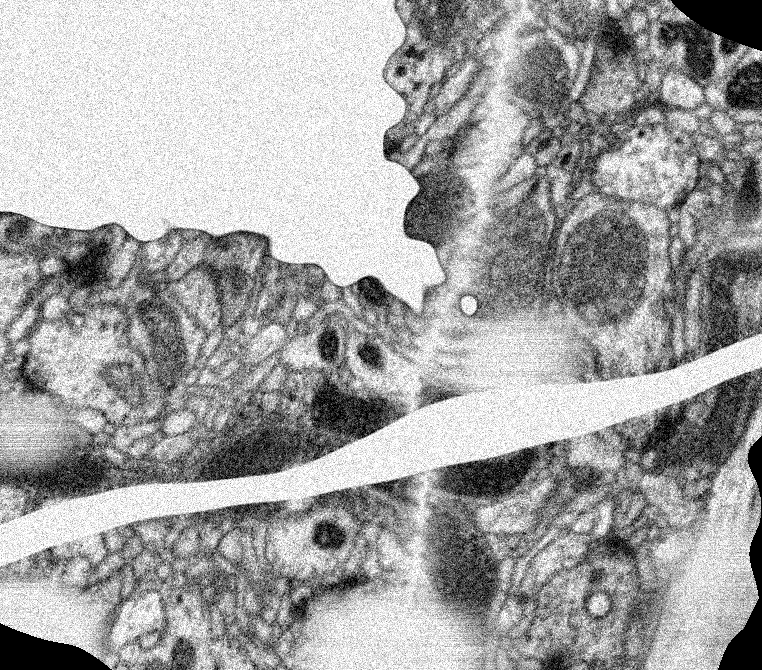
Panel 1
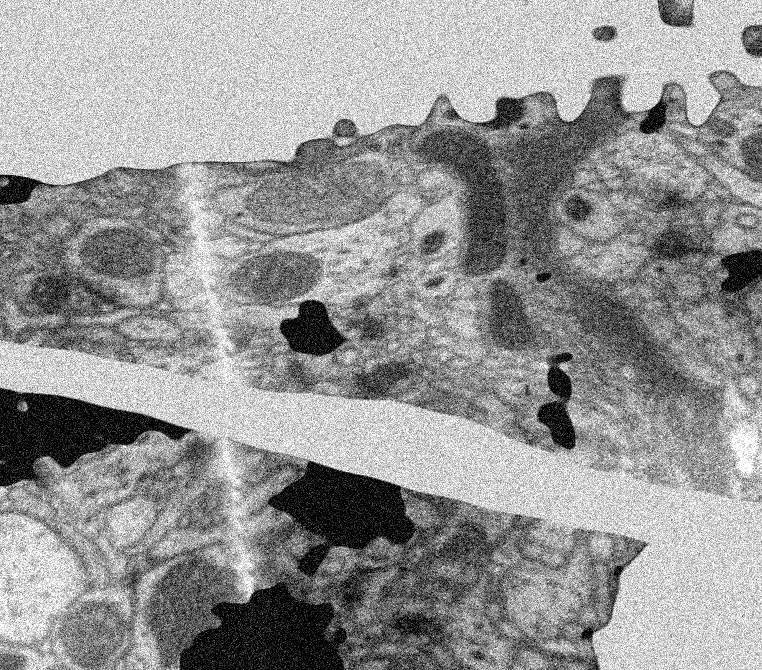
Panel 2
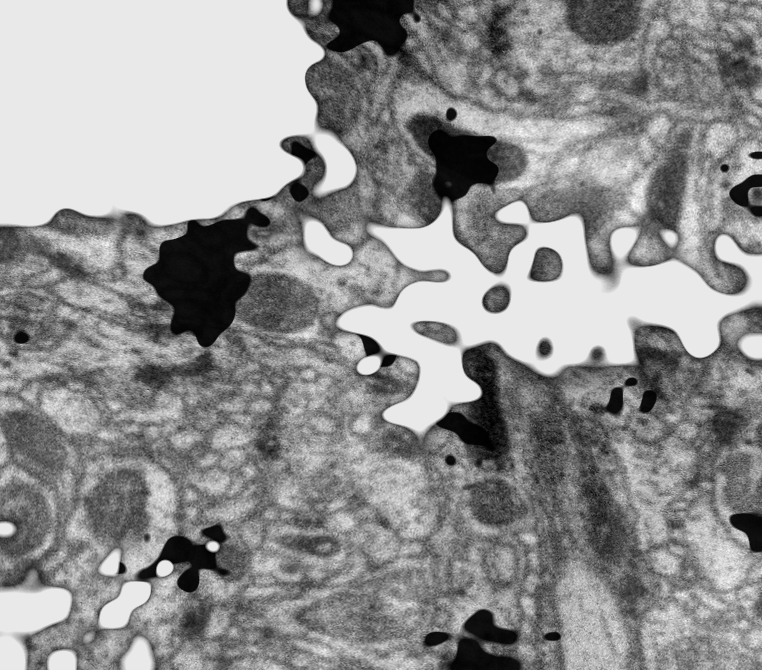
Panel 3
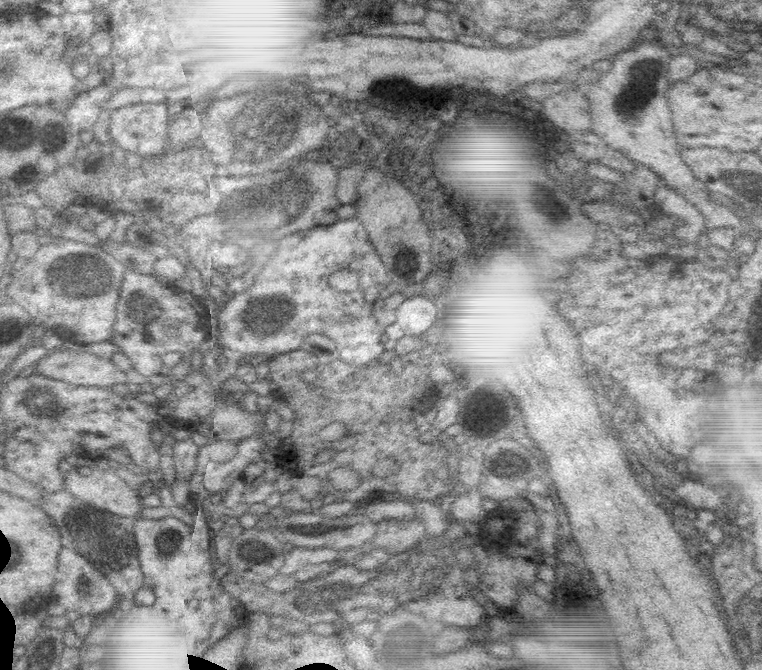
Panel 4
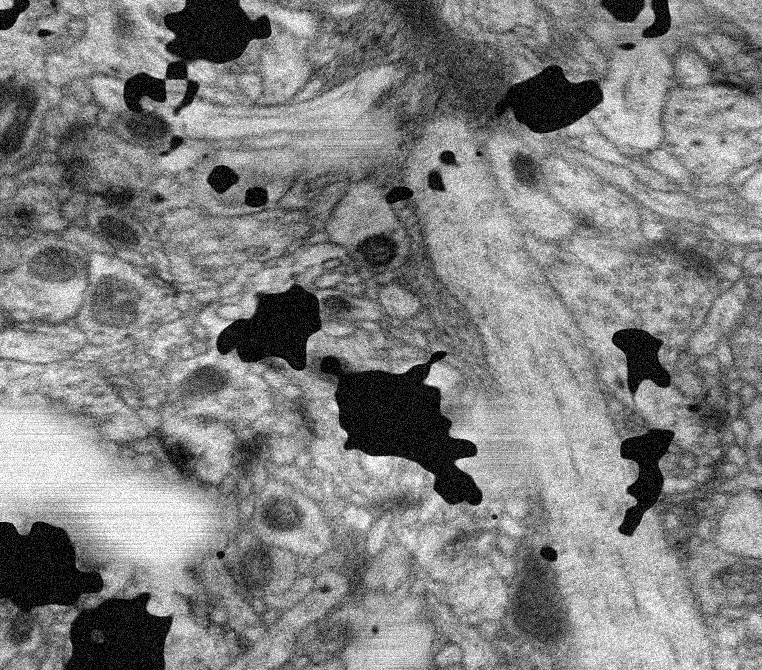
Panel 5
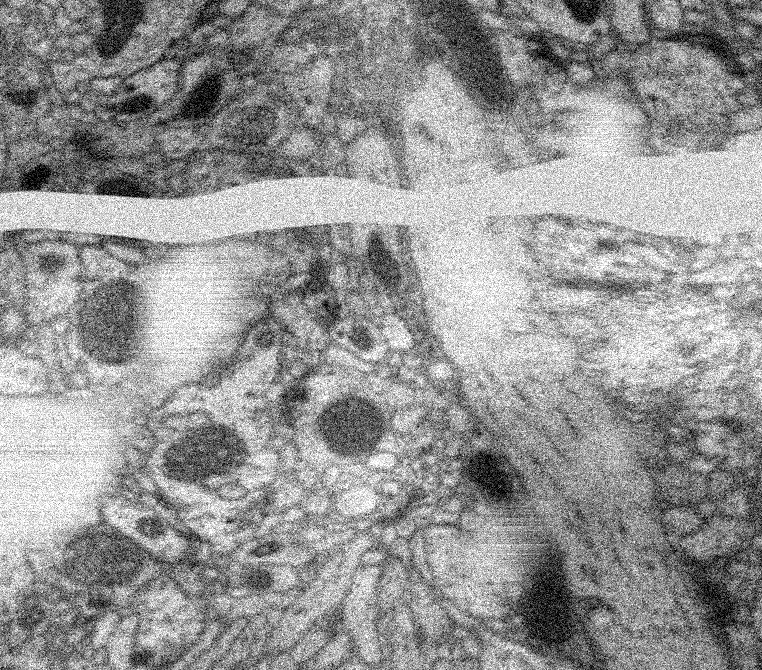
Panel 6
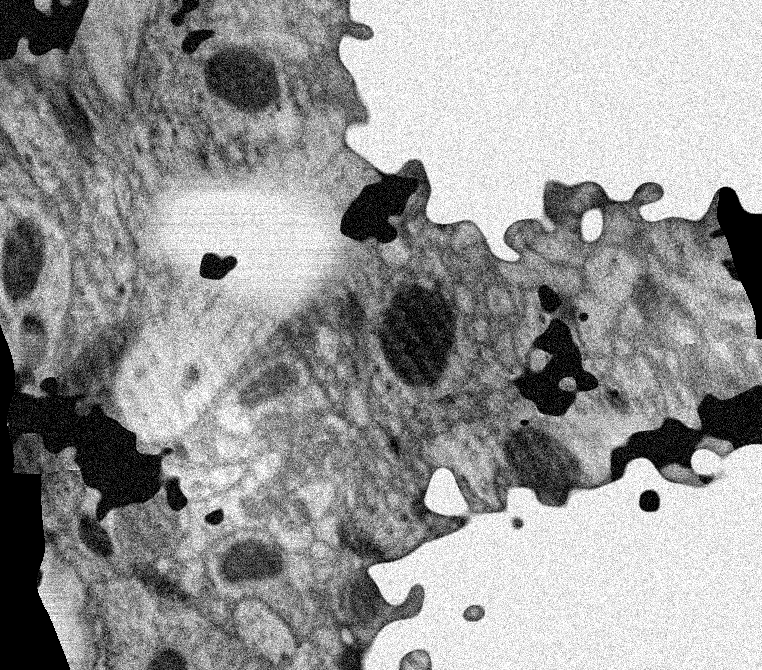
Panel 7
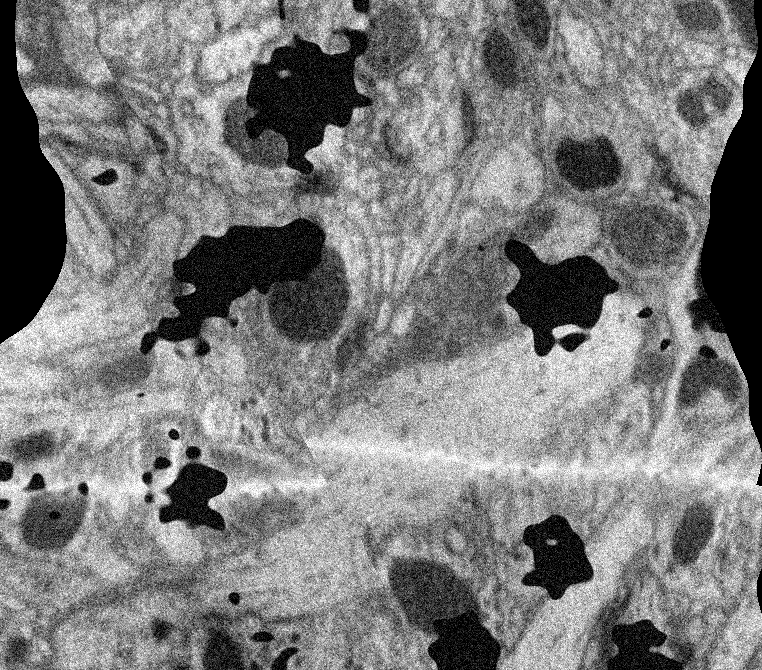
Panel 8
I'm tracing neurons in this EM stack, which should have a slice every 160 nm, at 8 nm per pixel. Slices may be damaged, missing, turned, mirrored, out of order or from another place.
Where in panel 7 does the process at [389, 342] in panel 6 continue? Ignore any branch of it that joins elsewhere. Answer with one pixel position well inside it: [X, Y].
[327, 342]

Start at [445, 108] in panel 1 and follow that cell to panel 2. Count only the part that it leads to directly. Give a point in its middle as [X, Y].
[145, 327]

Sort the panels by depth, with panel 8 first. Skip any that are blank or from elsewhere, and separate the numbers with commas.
8, 7, 6, 5, 4, 3, 2, 1

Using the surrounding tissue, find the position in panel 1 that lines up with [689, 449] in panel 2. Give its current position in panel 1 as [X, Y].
[113, 472]

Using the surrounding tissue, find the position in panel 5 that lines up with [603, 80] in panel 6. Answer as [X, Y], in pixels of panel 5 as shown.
[609, 103]

